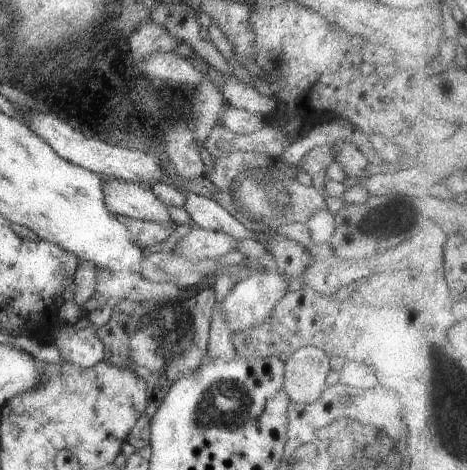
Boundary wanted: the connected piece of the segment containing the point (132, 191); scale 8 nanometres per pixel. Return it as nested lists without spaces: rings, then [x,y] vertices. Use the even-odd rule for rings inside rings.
[[[111,178],[102,182],[107,208],[116,215],[132,219],[173,224],[167,206],[151,188],[126,179]]]

